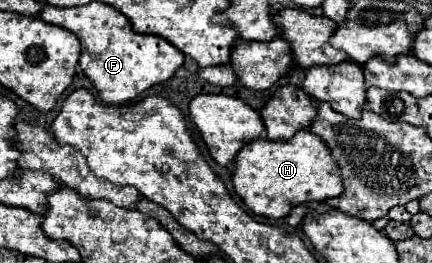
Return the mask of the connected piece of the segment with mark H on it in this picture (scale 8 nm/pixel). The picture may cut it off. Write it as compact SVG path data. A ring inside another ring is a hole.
M299 130L289 140L265 140L257 138L243 146L233 160L235 172L231 176L237 196L259 216L285 218L293 206L303 202L321 202L343 194L339 166L331 158L325 142L307 132Z

